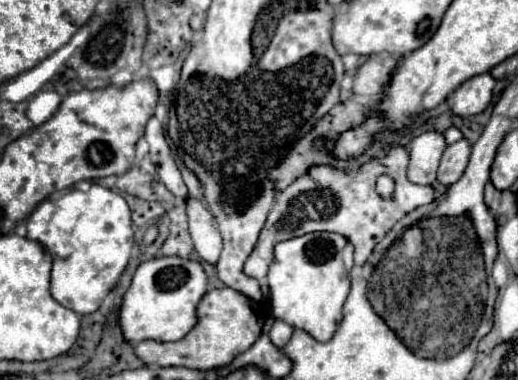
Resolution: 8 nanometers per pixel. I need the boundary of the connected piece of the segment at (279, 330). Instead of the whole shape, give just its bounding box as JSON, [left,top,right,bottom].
[269,319,293,349]

